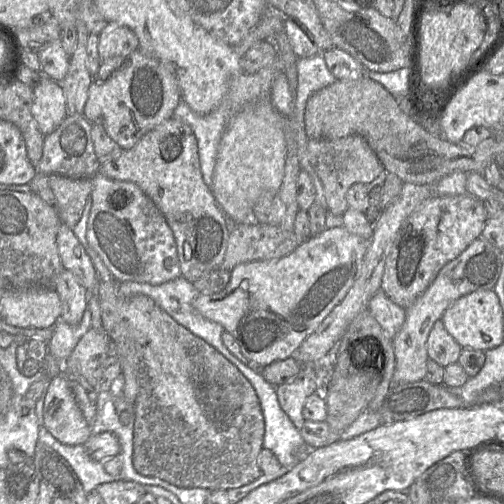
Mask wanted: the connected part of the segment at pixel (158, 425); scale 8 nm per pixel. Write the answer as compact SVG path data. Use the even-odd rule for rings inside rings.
M116 280L101 281L98 287L98 299L103 329L111 340L112 352L114 352L114 344L132 342L138 353L138 392L134 402L135 421L133 432L133 466L135 470L143 476L156 477L180 488L205 488L210 491L238 488L259 478L262 472L258 464L258 455L263 448L264 418L259 399L249 380L220 352L178 324L150 297L142 294L121 295L118 290L119 283Z

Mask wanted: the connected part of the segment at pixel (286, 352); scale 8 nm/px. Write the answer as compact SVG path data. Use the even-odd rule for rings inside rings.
M343 226L326 228L320 234L311 236L309 239L302 242L293 252L280 259L257 260L241 263L235 266L231 271L230 279L223 290L214 294L199 293L193 303L193 307L205 318L219 323L226 332L230 333L236 339L242 354L260 368L264 368L275 361L284 360L294 356L306 338L319 327L334 307L342 301L358 277L358 272L362 267L364 257L369 246L369 241L370 240L366 240L358 235L350 233Z

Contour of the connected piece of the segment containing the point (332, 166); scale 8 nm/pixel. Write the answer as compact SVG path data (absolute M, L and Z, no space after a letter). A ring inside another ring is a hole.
M360 135L338 139L309 139L307 151L309 161L323 184L327 212L334 215L342 216L348 209L346 194L353 184L368 184L384 170L376 153Z

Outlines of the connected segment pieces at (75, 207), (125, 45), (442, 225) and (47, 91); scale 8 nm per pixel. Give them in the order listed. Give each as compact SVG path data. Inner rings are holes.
M50 175L49 186L54 193L55 207L62 222L73 230L92 193L92 178Z
M108 22L99 34L98 53L101 61L128 55L136 49L139 49L139 40L128 27Z
M469 194L433 195L422 202L397 232L383 272L381 290L406 309L434 281L439 271L458 257L483 232L488 219L482 200Z
M41 74L39 82L33 87L33 104L31 113L44 136L56 130L67 117L66 99L60 83Z

